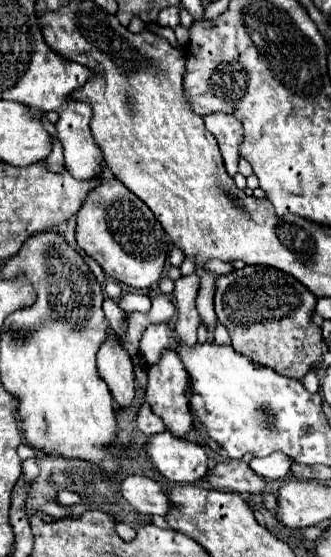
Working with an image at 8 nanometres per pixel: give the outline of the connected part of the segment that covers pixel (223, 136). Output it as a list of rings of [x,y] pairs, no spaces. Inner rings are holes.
[[[212,113],[212,115],[204,117],[204,123],[206,123],[206,129],[216,137],[216,141],[220,145],[228,175],[234,177],[238,173],[240,145],[244,141],[244,131],[242,131],[240,121],[232,115]]]

